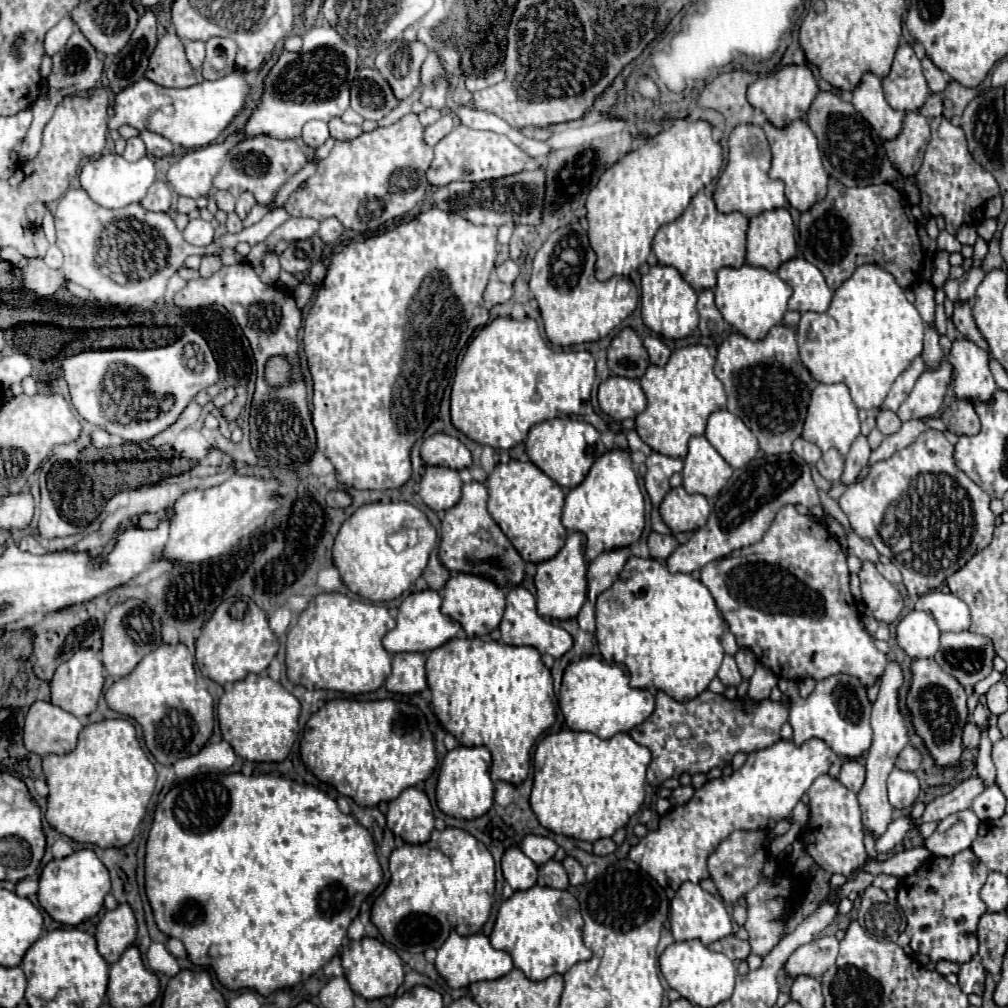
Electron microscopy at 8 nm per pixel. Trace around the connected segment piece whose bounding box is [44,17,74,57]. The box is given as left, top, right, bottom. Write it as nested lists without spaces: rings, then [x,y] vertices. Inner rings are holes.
[[[64,17],[58,25],[54,25],[54,27],[46,33],[46,37],[44,37],[44,53],[50,55],[50,57],[52,57],[54,53],[58,53],[58,51],[66,45],[68,37],[72,35],[72,31],[74,31],[72,19],[70,19],[70,17]]]

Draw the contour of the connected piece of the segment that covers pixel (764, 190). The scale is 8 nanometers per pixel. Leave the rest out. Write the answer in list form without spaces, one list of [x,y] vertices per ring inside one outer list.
[[[738,125],[728,137],[728,163],[714,191],[716,209],[720,213],[738,211],[752,219],[764,211],[786,207],[788,203],[784,197],[784,183],[770,179],[768,171],[770,171],[770,145],[766,141],[764,131],[756,125]]]

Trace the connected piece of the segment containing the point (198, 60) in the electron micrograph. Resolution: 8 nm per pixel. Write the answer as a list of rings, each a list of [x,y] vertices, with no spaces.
[[[186,41],[184,47],[186,47],[186,55],[188,55],[190,65],[194,69],[200,69],[204,63],[204,43],[202,41]]]

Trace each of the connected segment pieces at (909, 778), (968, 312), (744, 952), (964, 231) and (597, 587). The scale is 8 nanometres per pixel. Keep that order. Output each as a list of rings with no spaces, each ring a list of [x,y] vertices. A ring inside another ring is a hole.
[[[894,769],[888,777],[888,799],[894,809],[908,811],[920,793],[918,777],[910,771]]]
[[[956,303],[956,309],[954,309],[954,327],[966,337],[970,339],[972,343],[976,343],[980,349],[988,351],[988,343],[984,341],[982,333],[978,331],[974,319],[972,319],[972,309],[968,303]]]
[[[730,935],[726,939],[720,939],[720,941],[712,943],[710,949],[718,951],[718,953],[724,953],[732,961],[742,961],[742,959],[746,959],[750,955],[748,941],[740,941],[736,935]]]
[[[962,227],[956,237],[962,245],[974,246],[977,239],[977,232],[974,227]]]
[[[616,549],[616,551],[604,551],[588,565],[588,601],[596,603],[598,593],[602,593],[606,587],[618,579],[618,573],[622,571],[626,559],[630,555],[630,549]]]

